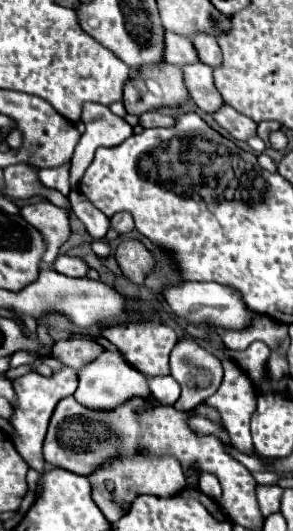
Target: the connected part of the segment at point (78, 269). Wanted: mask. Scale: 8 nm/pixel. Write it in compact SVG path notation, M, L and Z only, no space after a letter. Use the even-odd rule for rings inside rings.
M59 255L57 261L53 263L53 269L63 275L69 275L69 277L85 277L89 271L89 265L81 257Z

